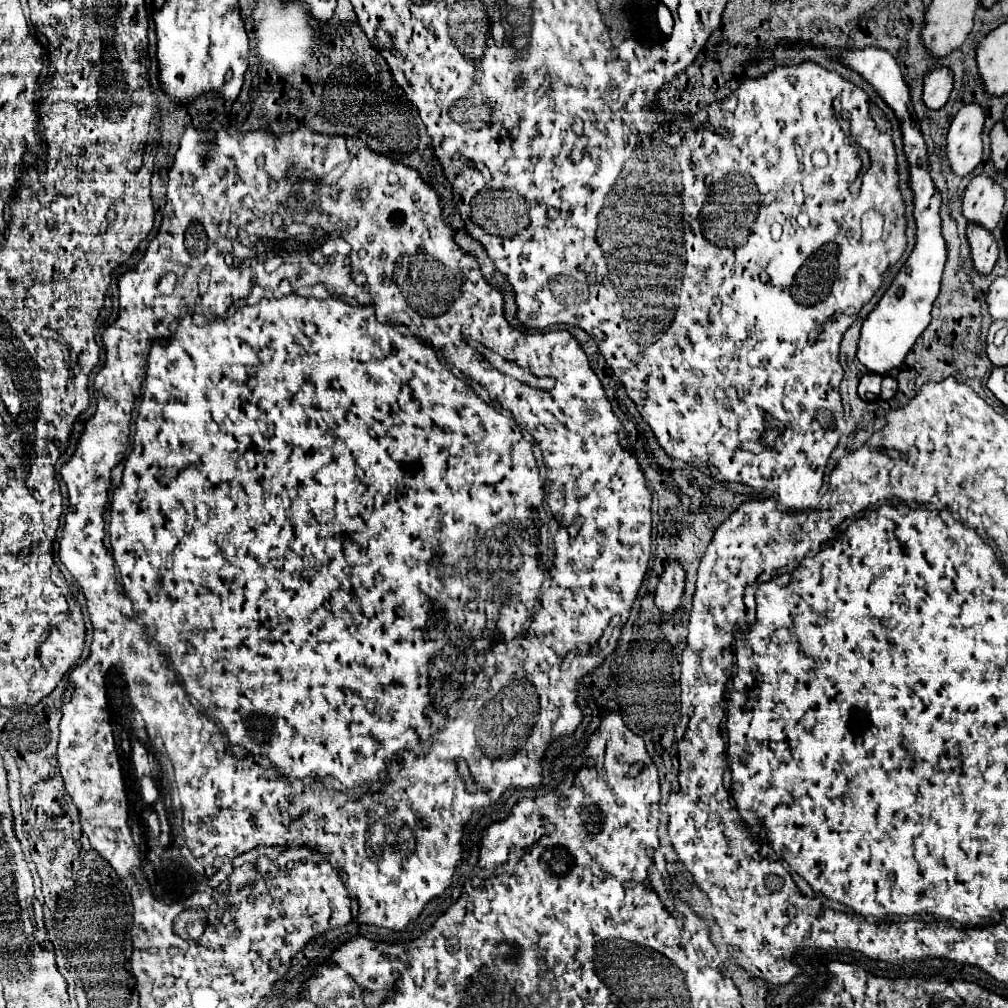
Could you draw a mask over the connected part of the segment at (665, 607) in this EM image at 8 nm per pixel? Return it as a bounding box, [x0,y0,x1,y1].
[654,561,686,613]

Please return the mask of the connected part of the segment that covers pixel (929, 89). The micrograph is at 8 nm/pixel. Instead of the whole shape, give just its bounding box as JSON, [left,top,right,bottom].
[922,69,952,111]

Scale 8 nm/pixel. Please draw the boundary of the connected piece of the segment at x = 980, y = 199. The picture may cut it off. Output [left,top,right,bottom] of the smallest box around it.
[962,175,1004,231]

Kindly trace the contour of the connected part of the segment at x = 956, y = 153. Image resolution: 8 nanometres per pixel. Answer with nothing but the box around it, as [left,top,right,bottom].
[946,103,984,177]

